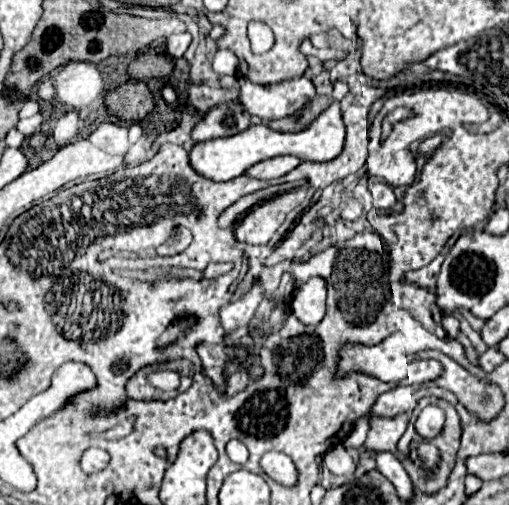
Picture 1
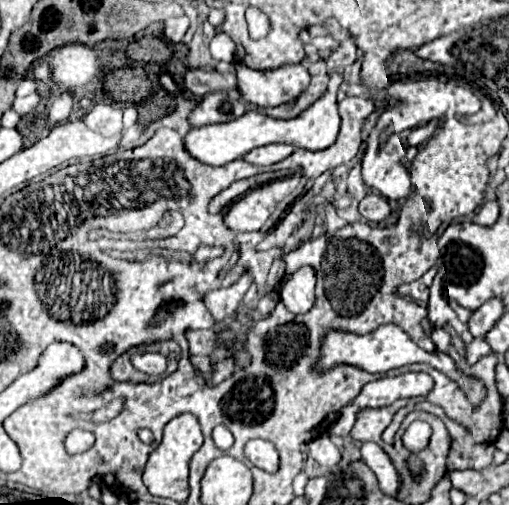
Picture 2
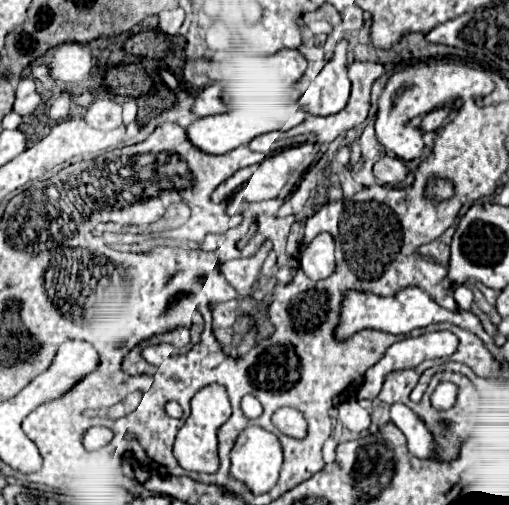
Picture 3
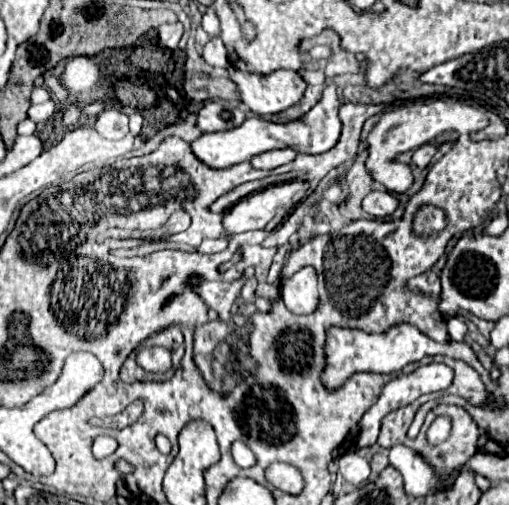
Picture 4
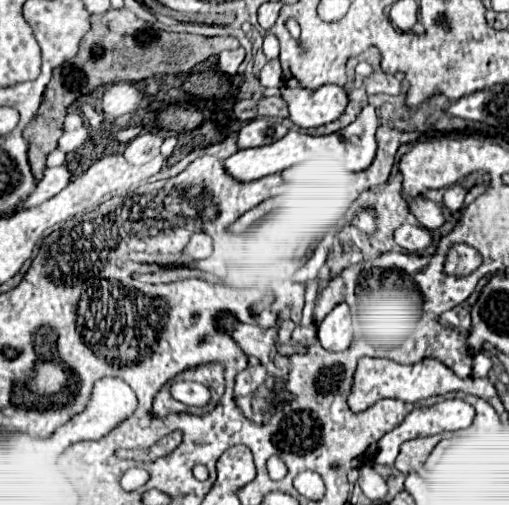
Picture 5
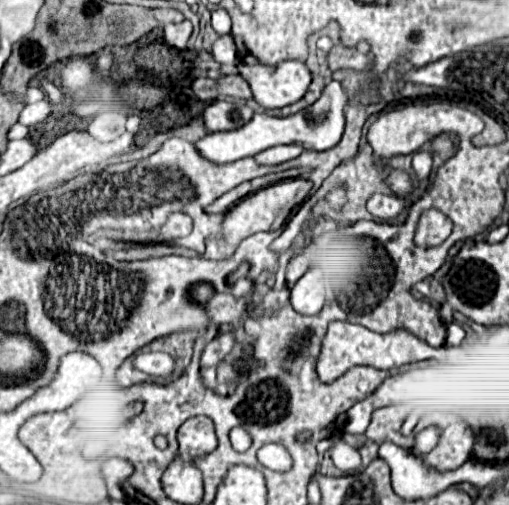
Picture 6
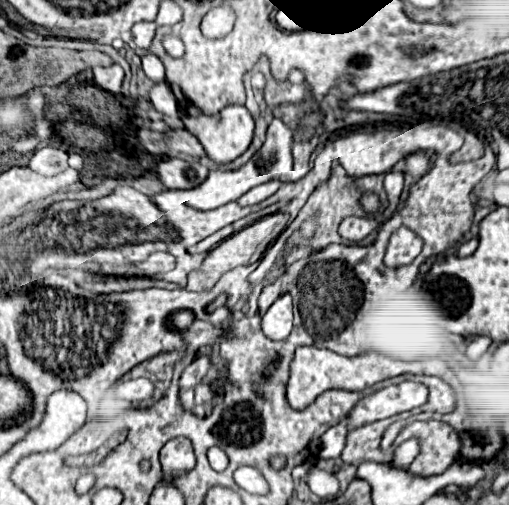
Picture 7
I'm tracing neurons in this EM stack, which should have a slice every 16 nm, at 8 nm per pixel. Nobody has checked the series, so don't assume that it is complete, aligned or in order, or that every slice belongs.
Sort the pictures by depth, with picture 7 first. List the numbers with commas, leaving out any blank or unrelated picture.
7, 6, 5, 4, 3, 2, 1

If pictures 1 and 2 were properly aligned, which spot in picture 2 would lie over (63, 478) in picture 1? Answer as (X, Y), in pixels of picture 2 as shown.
(47, 458)

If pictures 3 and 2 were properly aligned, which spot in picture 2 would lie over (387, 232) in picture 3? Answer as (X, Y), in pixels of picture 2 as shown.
(369, 270)

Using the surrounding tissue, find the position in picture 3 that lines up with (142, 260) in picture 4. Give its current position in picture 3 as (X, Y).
(142, 255)

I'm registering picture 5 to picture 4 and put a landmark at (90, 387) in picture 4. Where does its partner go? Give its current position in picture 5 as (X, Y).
(120, 416)

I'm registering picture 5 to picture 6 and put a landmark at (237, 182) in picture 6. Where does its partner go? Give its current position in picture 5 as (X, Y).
(261, 198)

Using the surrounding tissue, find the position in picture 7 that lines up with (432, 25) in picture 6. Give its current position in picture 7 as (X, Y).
(383, 50)

